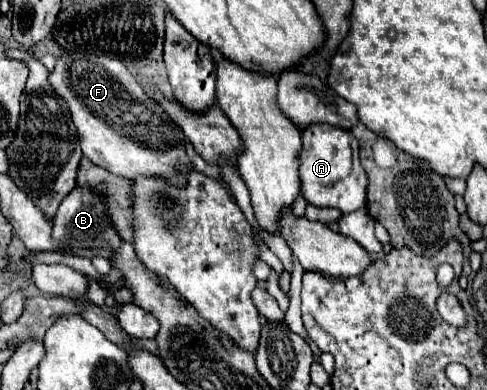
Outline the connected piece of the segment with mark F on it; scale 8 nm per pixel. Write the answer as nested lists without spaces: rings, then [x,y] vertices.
[[[77,53],[75,61],[73,57],[61,57],[57,59],[55,71],[49,75],[49,81],[53,89],[67,99],[75,129],[81,133],[83,155],[89,157],[89,161],[101,165],[103,169],[109,169],[109,173],[113,175],[121,175],[133,181],[137,177],[159,177],[169,181],[169,185],[187,185],[183,167],[193,167],[193,161],[185,153],[187,137],[181,133],[181,127],[167,117],[161,105],[143,91],[143,87],[135,81],[135,77],[127,71],[127,67],[121,61],[105,55],[87,53]]]

